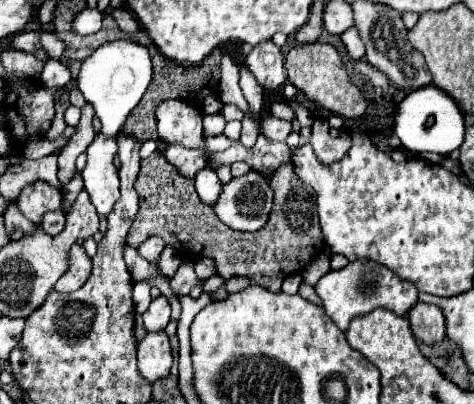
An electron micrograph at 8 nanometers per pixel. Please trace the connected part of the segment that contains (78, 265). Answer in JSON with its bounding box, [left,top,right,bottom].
[54,244,92,292]

